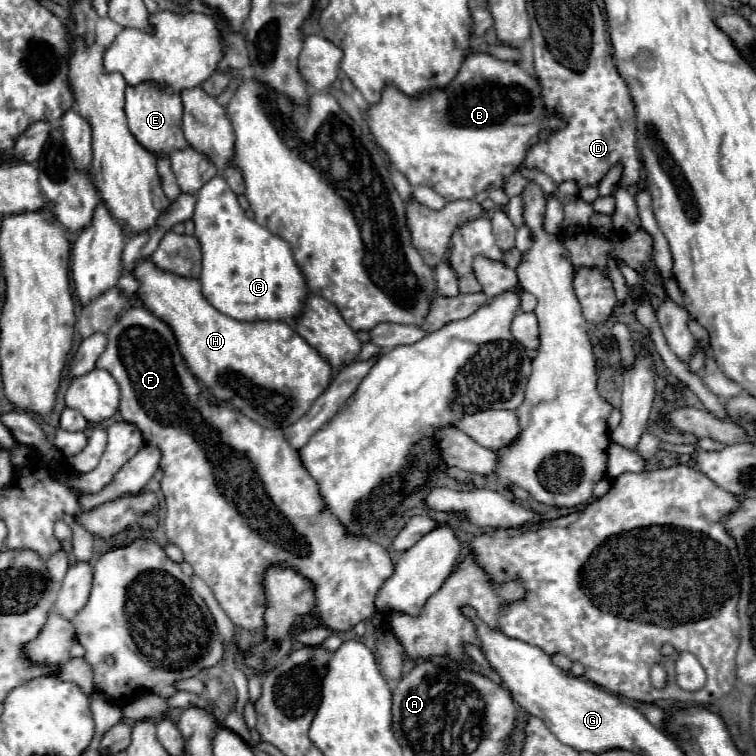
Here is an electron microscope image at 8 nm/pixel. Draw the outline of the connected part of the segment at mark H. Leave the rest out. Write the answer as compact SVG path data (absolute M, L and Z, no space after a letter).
M141 259L131 275L139 281L137 299L147 311L159 317L175 335L179 351L187 369L207 387L207 391L219 399L249 415L263 427L289 427L301 415L309 411L313 401L327 389L331 381L331 365L317 355L313 347L305 343L285 321L237 321L229 315L211 307L211 303L201 293L199 279L181 277L171 271L159 269L151 259Z

